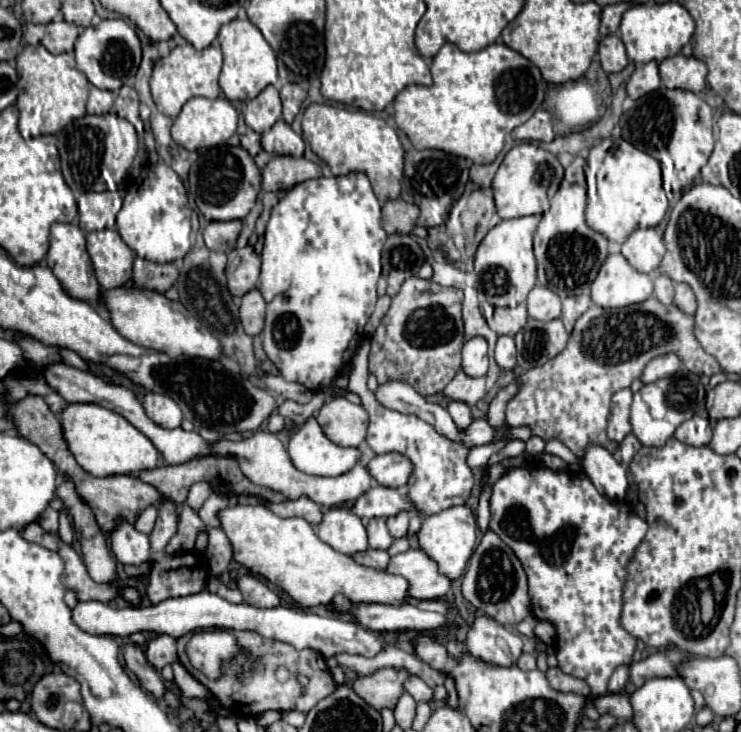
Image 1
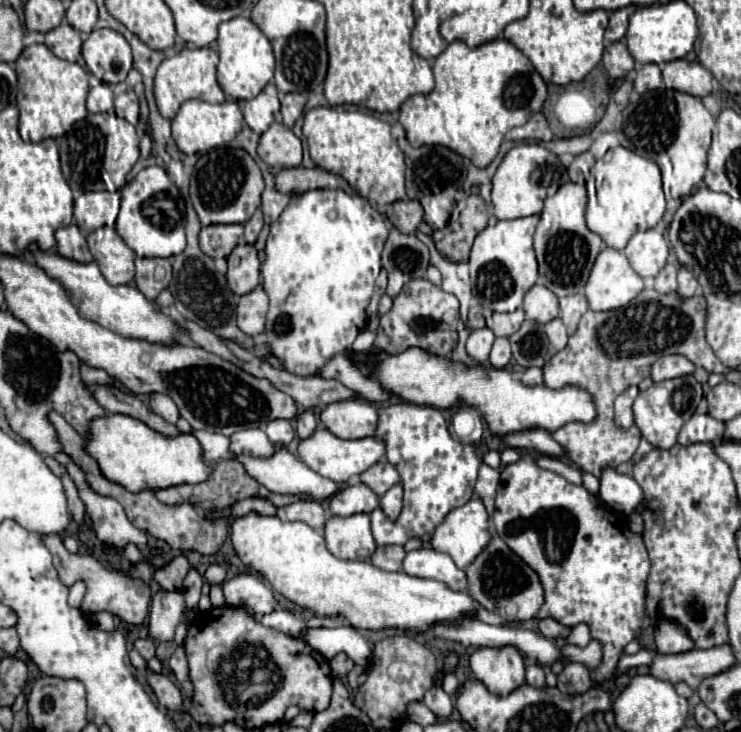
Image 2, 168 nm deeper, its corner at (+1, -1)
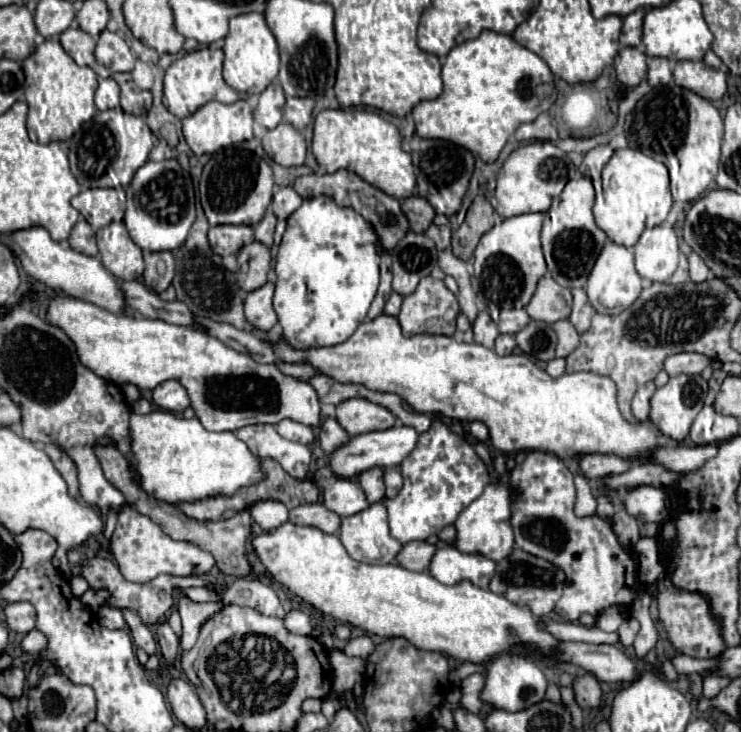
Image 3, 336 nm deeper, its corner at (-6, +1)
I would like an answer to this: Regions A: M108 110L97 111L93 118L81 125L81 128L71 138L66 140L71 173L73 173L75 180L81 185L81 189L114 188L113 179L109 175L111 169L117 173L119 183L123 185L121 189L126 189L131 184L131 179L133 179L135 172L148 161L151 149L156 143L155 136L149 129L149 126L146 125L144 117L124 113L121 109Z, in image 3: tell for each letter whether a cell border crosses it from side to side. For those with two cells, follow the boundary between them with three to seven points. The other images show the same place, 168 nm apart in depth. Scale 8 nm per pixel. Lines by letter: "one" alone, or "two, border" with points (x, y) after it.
A: one

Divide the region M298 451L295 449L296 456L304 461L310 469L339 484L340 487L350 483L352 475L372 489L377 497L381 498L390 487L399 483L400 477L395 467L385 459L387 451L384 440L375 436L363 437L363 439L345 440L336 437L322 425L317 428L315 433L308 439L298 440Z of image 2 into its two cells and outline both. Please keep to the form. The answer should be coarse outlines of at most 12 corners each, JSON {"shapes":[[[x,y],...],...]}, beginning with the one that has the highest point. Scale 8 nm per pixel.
{"shapes":[[[322,425],[298,440],[295,453],[310,469],[350,483],[385,459],[375,436],[340,439]],[[388,460],[357,477],[381,498],[400,477]]]}

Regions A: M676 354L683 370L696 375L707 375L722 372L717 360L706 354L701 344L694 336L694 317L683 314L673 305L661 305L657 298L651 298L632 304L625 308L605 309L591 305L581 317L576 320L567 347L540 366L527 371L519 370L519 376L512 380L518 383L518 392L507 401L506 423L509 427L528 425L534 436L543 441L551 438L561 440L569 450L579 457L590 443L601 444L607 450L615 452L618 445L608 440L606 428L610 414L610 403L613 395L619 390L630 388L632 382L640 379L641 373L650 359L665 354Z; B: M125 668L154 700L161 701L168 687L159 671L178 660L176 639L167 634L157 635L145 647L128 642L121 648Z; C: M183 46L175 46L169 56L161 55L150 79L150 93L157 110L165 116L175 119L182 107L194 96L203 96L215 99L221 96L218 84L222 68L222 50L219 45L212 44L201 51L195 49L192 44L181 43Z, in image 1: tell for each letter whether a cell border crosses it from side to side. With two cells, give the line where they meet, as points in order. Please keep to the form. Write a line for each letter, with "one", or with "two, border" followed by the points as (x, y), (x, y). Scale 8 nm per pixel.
A: one
B: two, border (144, 648), (143, 652), (146, 660), (158, 671)
C: one

